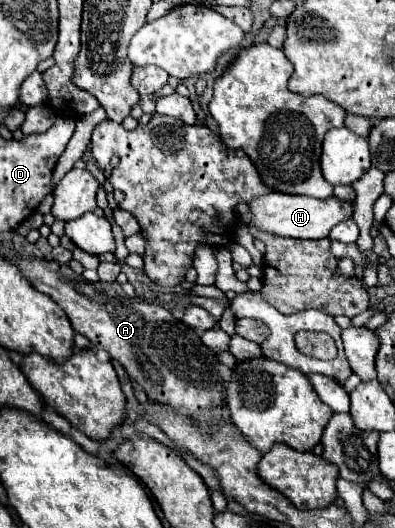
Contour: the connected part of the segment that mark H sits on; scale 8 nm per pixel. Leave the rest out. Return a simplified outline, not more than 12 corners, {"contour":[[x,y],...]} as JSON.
{"contour":[[268,193],[248,203],[250,227],[322,239],[352,217],[338,197]]}

